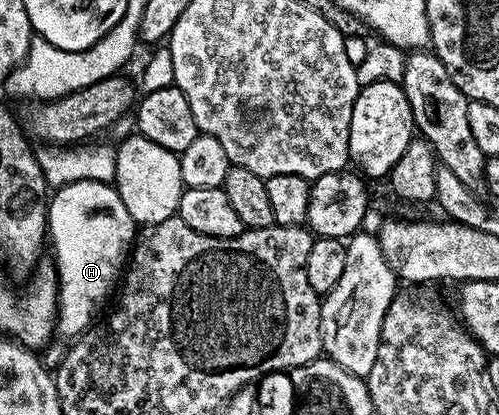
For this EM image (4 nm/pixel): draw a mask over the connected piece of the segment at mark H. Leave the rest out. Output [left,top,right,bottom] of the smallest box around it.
[47,182,138,340]

